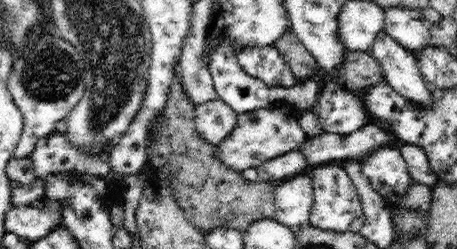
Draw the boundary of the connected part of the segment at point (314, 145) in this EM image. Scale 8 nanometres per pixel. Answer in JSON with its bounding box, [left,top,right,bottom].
[301,120,393,166]

